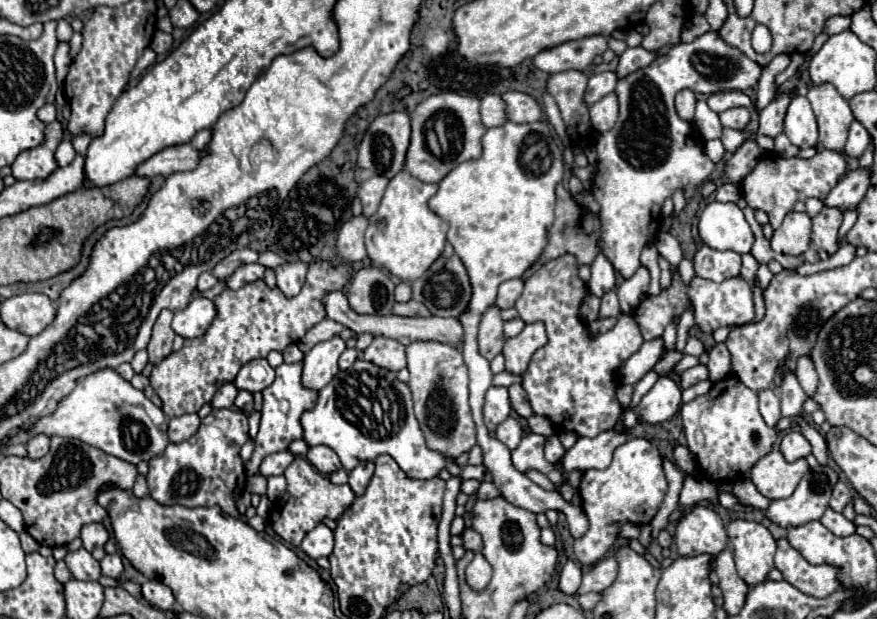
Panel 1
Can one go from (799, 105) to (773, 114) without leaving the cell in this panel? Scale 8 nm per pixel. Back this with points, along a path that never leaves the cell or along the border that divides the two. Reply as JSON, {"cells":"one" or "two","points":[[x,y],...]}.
{"cells":"two","points":[[783,132],[786,111],[788,105],[790,104],[790,99],[793,97],[793,93]]}

